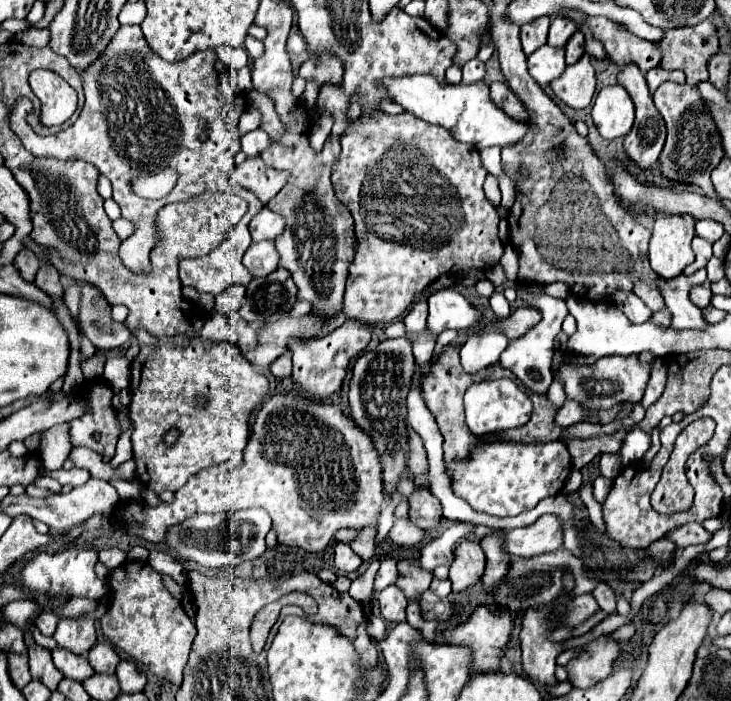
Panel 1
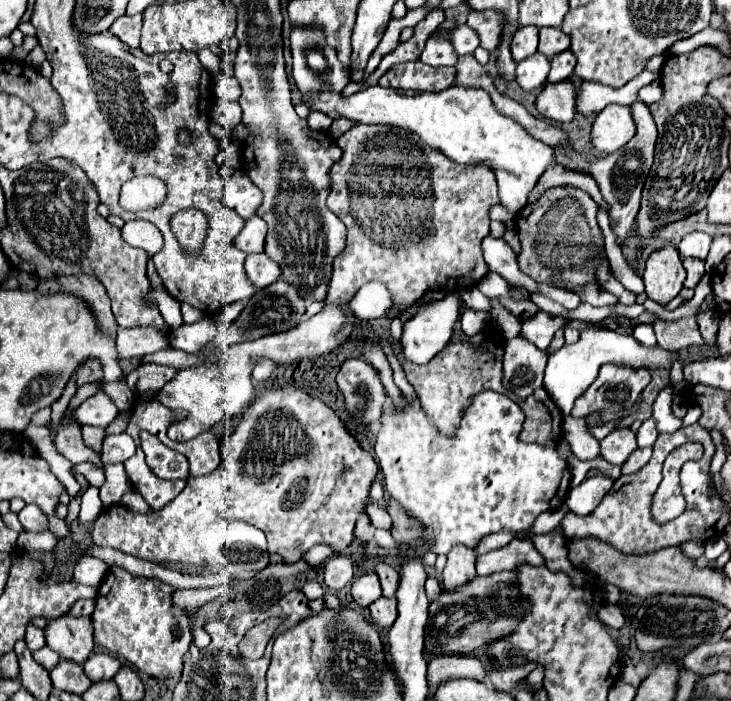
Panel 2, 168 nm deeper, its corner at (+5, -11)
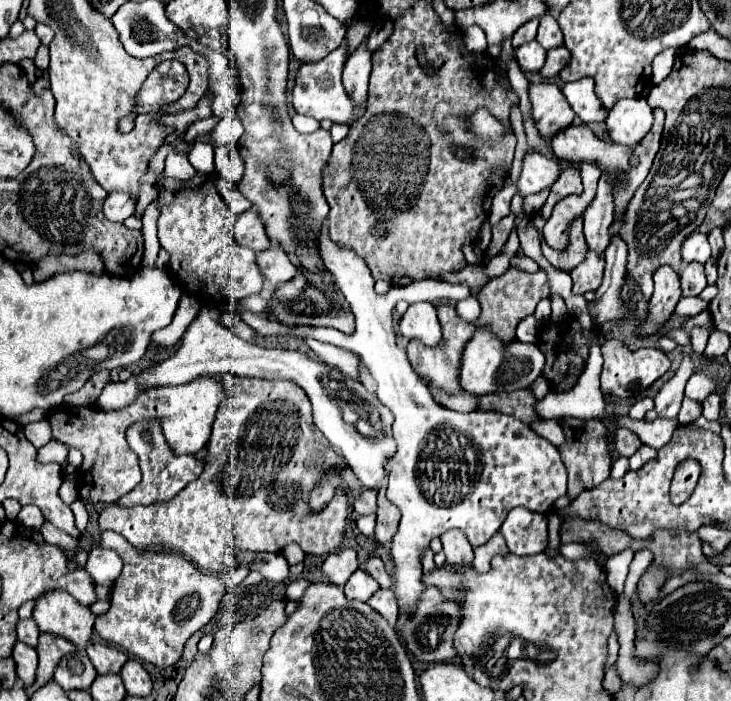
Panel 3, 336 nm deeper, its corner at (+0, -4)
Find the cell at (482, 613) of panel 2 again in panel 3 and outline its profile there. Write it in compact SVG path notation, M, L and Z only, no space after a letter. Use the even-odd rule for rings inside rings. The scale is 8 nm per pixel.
M427 587L419 597L419 603L413 609L401 609L401 617L397 621L397 631L405 641L409 653L415 655L419 661L447 661L453 659L457 653L453 649L453 633L457 629L457 615L459 605L453 601L441 601L441 593L437 589Z

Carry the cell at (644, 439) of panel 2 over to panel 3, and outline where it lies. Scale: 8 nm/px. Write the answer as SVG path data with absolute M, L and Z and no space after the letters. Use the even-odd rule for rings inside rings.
M685 357L679 365L679 369L675 371L675 375L661 387L661 391L653 397L655 401L655 411L659 413L659 417L667 417L667 419L675 419L683 401L683 389L685 383L689 381L689 377L693 375L693 359Z

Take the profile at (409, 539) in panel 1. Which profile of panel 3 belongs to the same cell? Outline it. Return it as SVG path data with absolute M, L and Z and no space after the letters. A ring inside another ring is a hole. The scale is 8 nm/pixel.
M354 514L352 519L356 522L359 531L368 537L374 536L376 519L375 515L358 515Z

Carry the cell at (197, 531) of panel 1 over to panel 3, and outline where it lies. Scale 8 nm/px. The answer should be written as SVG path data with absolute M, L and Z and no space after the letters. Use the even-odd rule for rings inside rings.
M241 553L239 561L273 583L281 583L289 575L289 565L281 553Z

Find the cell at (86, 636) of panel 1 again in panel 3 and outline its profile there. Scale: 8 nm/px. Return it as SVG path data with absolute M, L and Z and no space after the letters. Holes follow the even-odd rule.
M53 589L43 593L33 607L33 619L43 633L57 633L77 645L79 651L89 643L95 615L77 603L67 591Z

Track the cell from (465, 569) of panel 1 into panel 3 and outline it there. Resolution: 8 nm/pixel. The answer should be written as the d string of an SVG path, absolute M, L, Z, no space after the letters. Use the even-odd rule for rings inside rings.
M451 529L451 531L443 533L439 539L443 543L443 551L447 555L449 565L455 567L455 565L465 565L465 563L473 561L473 547L469 545L465 533Z

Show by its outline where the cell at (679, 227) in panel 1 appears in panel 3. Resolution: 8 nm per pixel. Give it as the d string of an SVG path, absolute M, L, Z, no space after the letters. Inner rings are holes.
M661 267L655 271L655 291L649 299L649 311L645 323L641 323L637 335L639 337L651 337L661 333L663 325L669 321L669 317L675 311L675 305L681 297L681 287L679 287L679 275L669 269Z

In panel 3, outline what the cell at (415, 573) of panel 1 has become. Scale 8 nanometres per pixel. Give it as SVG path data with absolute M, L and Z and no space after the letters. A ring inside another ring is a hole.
M371 557L371 559L363 565L363 569L379 583L381 589L389 589L389 587L391 587L391 577L389 577L385 565L381 565L379 557Z

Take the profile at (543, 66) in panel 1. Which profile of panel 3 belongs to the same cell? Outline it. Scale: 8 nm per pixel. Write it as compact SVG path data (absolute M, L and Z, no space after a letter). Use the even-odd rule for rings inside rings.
M529 41L521 45L521 49L517 49L517 61L521 71L537 73L545 63L545 49L537 41Z

